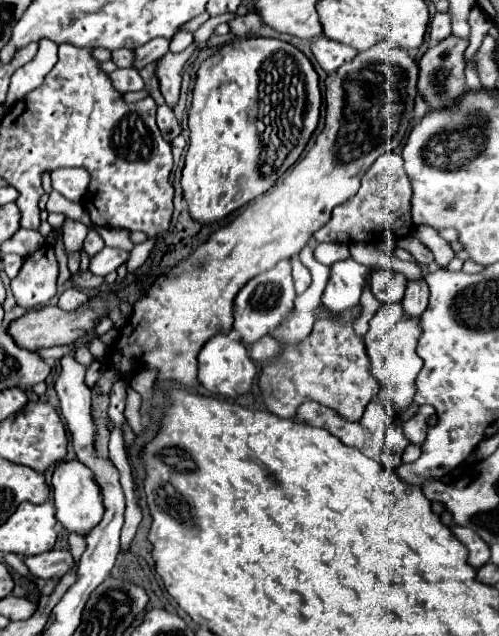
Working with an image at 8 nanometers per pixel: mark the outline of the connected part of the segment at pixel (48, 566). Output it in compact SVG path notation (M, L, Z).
M49 550L45 554L25 558L25 564L33 576L53 580L61 578L69 568L73 568L75 560L69 550Z

